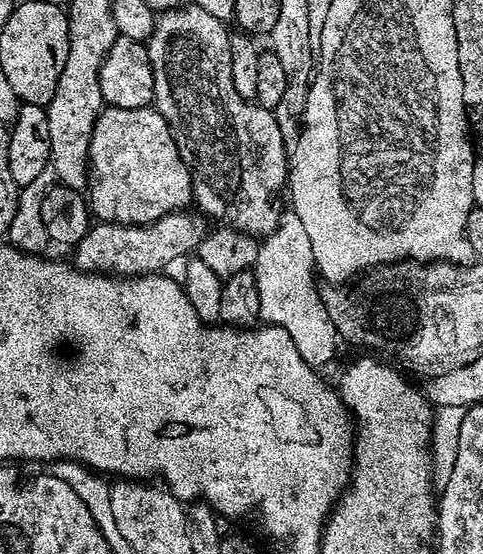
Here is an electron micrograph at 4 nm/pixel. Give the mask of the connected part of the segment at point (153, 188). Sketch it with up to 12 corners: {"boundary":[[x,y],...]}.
{"boundary":[[105,106],[93,210],[147,226],[194,201],[153,106]]}

